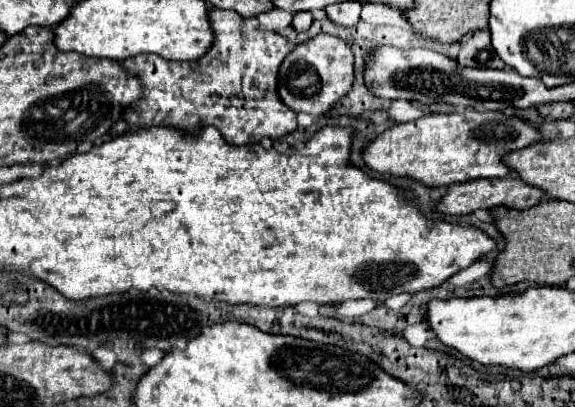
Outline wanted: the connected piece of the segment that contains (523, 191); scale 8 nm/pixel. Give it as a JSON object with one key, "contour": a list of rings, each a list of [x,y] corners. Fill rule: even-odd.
{"contour":[[[504,177],[504,179],[474,179],[468,183],[458,183],[458,185],[450,185],[448,195],[442,197],[438,211],[442,213],[450,213],[450,215],[464,215],[464,213],[472,213],[478,209],[492,209],[498,205],[506,205],[512,209],[526,209],[526,207],[534,207],[538,201],[544,199],[544,191],[520,181],[518,177]]]}

